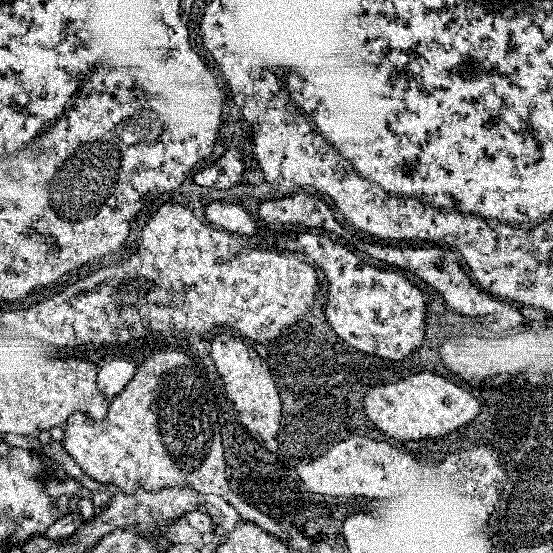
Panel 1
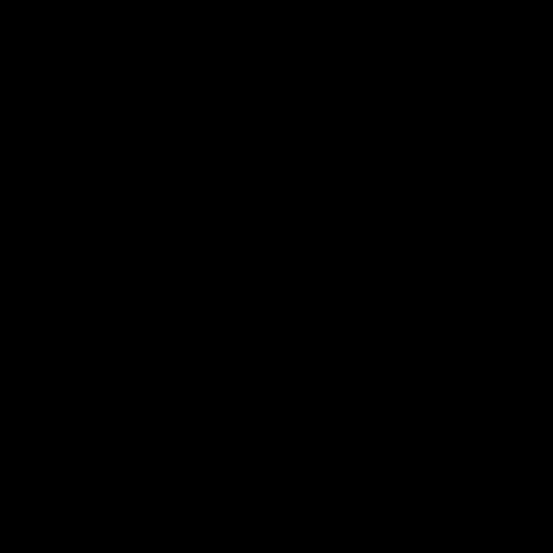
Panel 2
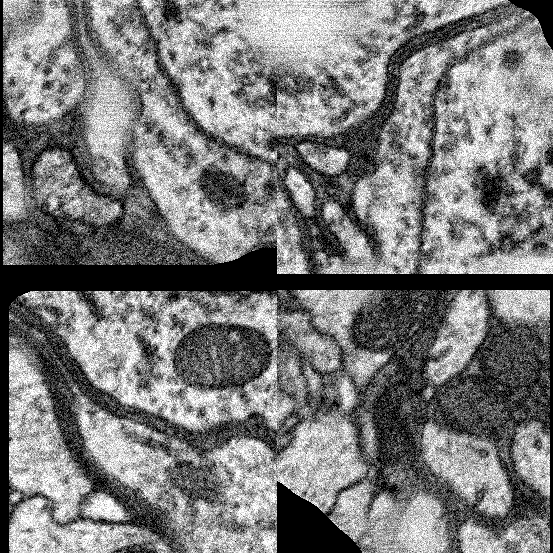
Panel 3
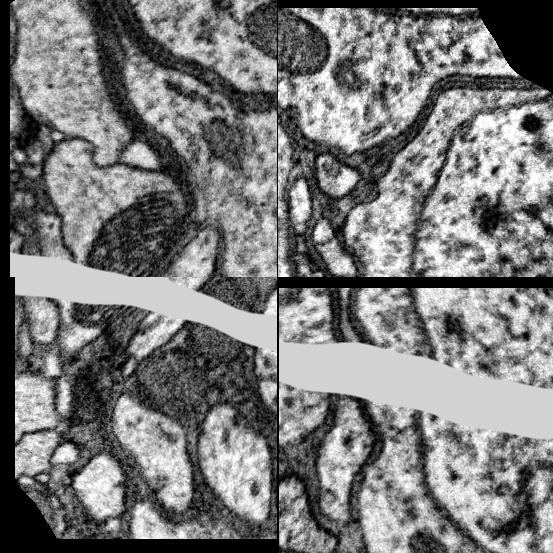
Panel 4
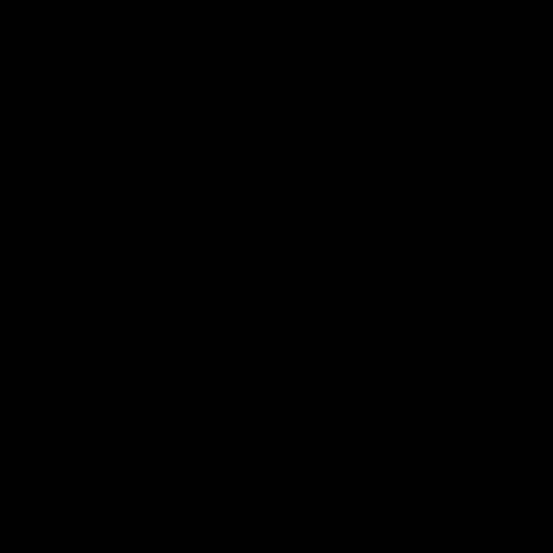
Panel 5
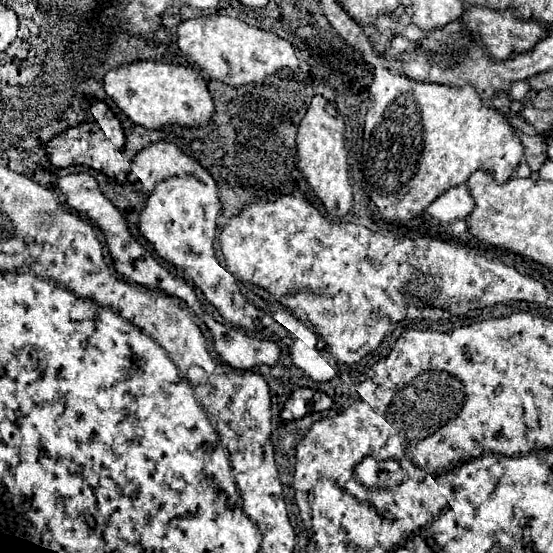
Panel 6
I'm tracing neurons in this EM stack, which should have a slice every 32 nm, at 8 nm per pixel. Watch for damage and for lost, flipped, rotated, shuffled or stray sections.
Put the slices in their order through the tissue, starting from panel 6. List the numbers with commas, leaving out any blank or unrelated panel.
6, 1, 3, 4

